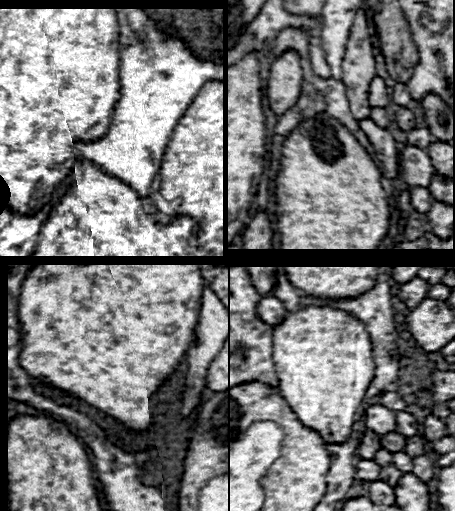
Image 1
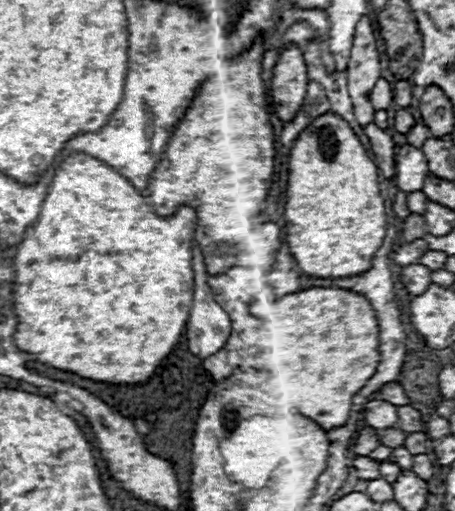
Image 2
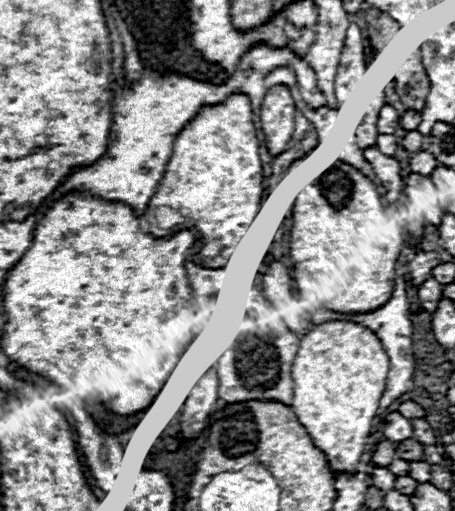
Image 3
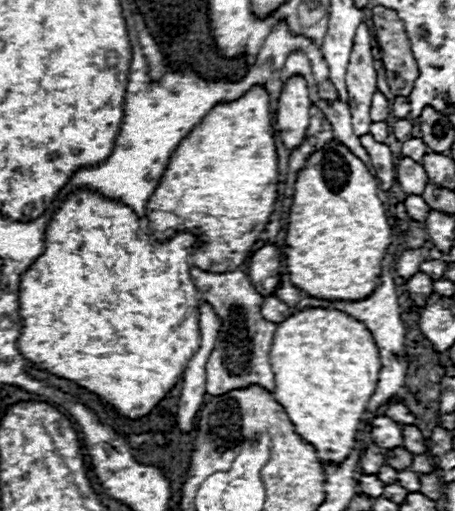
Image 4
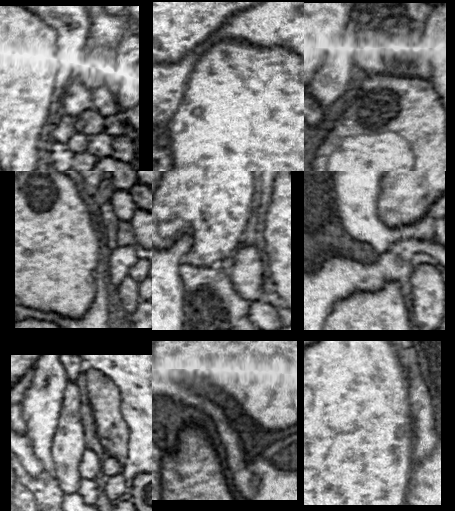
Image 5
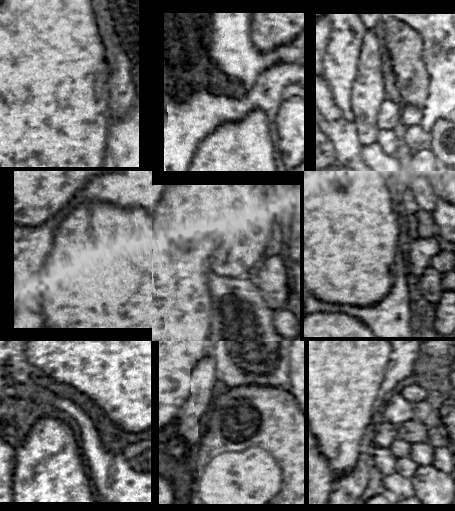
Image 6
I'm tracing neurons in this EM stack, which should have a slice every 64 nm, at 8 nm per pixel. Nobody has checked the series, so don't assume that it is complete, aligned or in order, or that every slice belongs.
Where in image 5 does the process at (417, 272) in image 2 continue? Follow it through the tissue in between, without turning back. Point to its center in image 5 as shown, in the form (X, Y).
(130, 293)

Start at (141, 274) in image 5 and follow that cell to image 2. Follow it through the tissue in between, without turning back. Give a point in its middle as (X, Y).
(434, 261)

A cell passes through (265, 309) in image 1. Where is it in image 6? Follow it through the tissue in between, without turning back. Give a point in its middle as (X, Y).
(288, 324)

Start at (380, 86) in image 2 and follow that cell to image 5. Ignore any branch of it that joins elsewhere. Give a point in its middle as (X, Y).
(90, 467)

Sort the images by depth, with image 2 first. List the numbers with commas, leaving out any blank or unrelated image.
2, 1, 4, 3, 6, 5

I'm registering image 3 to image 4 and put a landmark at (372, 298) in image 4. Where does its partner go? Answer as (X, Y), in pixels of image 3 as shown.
(383, 301)

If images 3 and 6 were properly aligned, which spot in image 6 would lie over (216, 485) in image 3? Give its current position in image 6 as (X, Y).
(217, 465)

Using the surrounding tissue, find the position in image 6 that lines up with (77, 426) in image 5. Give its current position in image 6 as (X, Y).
(376, 78)

